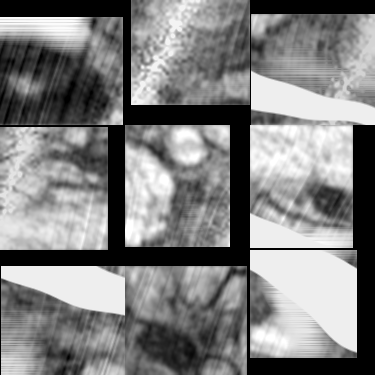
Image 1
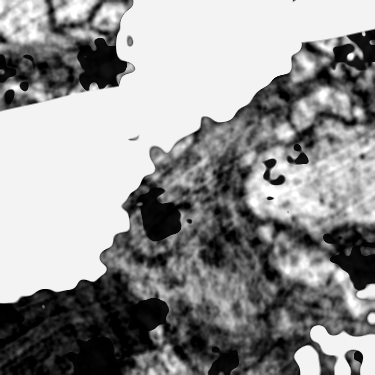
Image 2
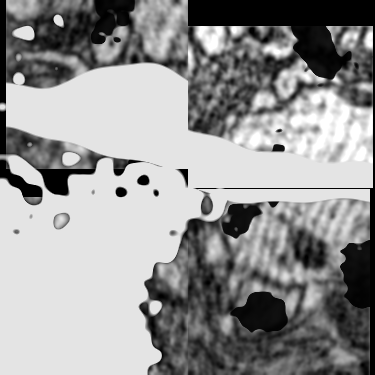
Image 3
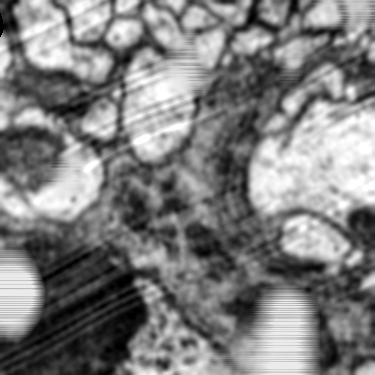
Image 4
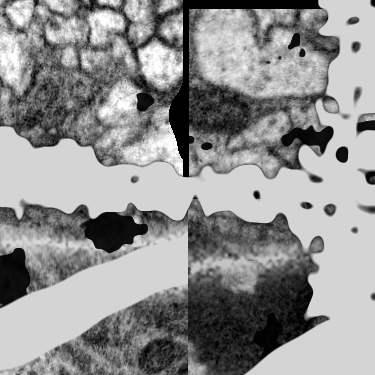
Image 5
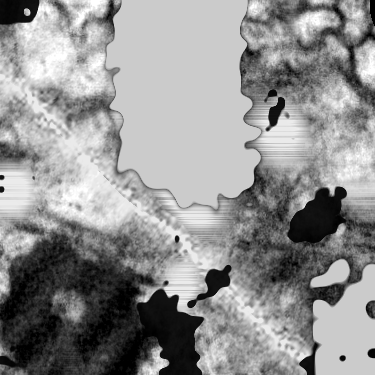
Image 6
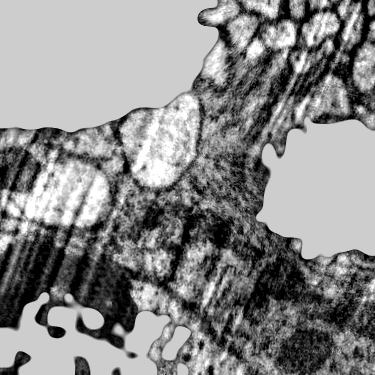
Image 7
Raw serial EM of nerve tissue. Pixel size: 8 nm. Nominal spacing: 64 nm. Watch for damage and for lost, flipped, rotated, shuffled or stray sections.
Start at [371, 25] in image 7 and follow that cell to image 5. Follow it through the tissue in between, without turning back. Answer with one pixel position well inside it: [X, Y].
[177, 27]

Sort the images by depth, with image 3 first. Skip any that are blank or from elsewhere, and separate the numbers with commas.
3, 1, 2, 4, 7, 6, 5

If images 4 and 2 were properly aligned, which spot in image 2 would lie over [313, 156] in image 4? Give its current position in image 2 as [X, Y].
[326, 174]

